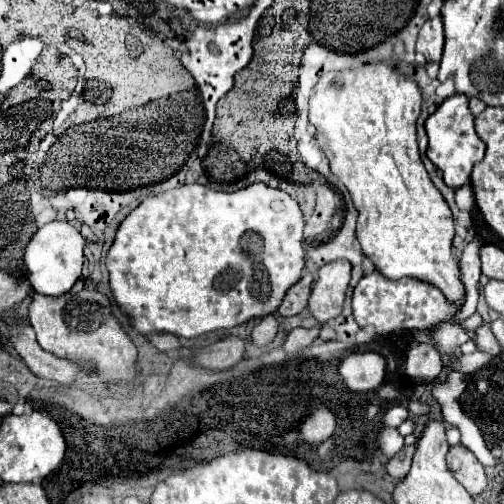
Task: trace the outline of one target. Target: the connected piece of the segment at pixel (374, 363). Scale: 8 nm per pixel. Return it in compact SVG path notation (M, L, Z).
M352 352L340 362L340 376L350 392L374 392L386 380L386 358L378 352Z

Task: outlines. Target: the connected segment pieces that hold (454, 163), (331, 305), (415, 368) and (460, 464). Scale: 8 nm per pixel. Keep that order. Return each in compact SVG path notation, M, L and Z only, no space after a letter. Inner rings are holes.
M454 94L448 100L444 100L432 116L426 120L426 132L428 132L428 158L436 168L444 172L444 182L450 188L458 188L470 182L470 174L476 162L484 158L486 144L480 140L480 136L474 130L474 116L468 110L468 98L464 94Z
M334 260L318 270L318 280L308 300L308 310L318 322L328 322L342 312L350 270L352 266L348 260Z
M422 342L422 344L414 344L408 350L406 376L412 378L414 382L430 384L438 378L442 368L444 368L444 360L434 344Z
M462 444L452 446L446 456L448 468L454 474L454 478L470 492L480 494L486 488L486 472L484 466L478 462L478 458Z

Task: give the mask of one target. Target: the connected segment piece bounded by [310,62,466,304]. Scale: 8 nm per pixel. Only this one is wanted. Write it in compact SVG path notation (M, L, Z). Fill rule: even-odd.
M376 62L376 64L366 64L366 66L360 66L356 70L344 70L344 72L330 72L330 74L324 74L320 78L320 82L314 86L312 94L310 94L310 124L316 128L316 142L318 146L322 148L322 152L326 154L328 162L330 162L330 170L332 174L348 188L350 196L352 196L352 202L358 210L358 226L356 226L356 236L358 236L358 242L362 246L362 252L374 262L376 270L384 274L384 278L388 280L400 280L400 278L416 278L416 280L422 280L422 282L428 282L432 286L436 286L446 298L450 304L456 304L460 300L466 298L466 286L462 282L462 276L460 276L460 266L458 262L452 258L452 240L454 240L454 222L452 222L452 212L448 208L448 204L444 202L442 194L436 190L436 186L432 184L424 164L422 164L422 158L420 158L420 152L418 152L418 144L416 144L416 120L420 116L420 104L422 104L422 96L420 96L420 90L416 86L416 82L404 74L398 74L398 70L390 68L386 62Z

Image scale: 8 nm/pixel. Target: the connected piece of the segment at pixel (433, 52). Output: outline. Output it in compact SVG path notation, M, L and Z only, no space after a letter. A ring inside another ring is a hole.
M436 16L436 18L428 20L428 22L422 26L422 30L420 30L420 34L418 34L416 52L422 54L426 62L440 62L442 48L444 48L442 18Z

